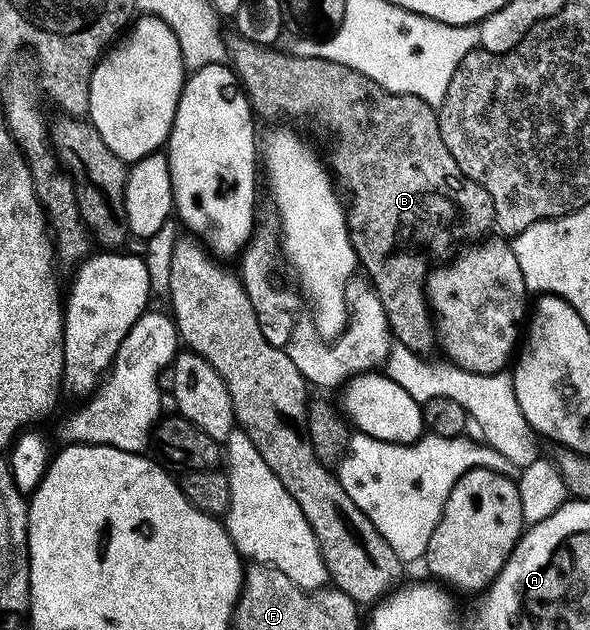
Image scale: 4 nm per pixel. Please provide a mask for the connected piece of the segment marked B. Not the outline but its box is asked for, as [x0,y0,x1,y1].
[227,36,496,355]

